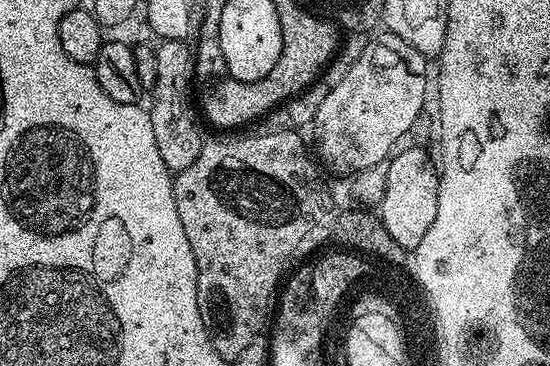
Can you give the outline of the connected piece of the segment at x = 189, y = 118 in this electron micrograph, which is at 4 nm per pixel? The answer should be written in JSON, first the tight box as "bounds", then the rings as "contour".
{"bounds":[147,40,206,172],"contour":[[[164,40],[159,45],[156,50],[156,83],[150,86],[152,106],[149,105],[147,111],[154,128],[154,144],[158,144],[158,156],[162,156],[169,172],[179,172],[198,160],[198,152],[202,152],[206,141],[205,135],[200,135],[202,122],[194,105],[194,94],[192,98],[194,50],[184,40]]]}

